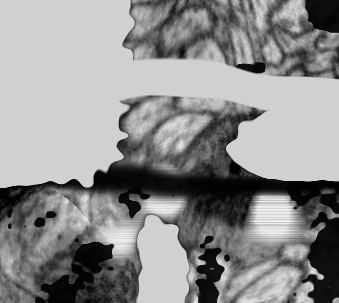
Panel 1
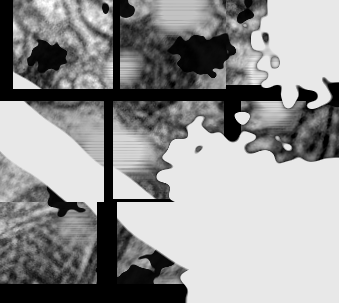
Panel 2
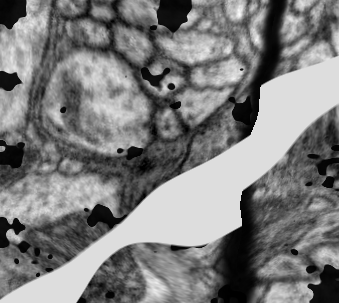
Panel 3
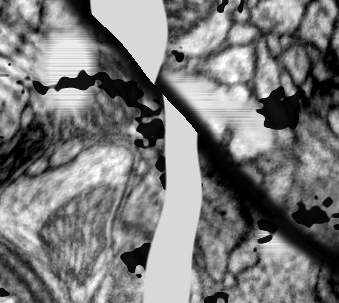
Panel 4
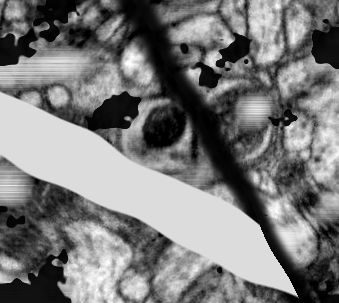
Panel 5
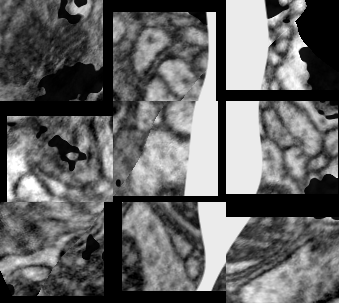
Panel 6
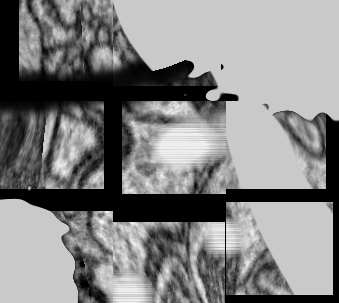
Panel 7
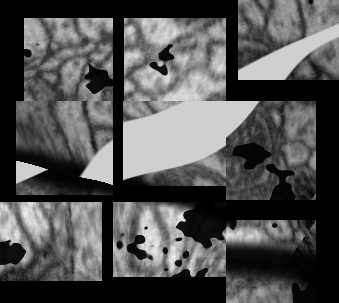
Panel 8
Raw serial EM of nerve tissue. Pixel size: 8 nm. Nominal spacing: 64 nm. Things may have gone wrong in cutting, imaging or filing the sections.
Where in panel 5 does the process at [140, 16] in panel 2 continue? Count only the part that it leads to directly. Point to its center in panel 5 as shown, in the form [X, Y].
[265, 44]

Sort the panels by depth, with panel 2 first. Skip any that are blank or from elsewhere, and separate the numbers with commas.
2, 7, 8, 4, 5, 6, 1, 3

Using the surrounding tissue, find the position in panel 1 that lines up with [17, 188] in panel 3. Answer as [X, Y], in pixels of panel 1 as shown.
[25, 207]

